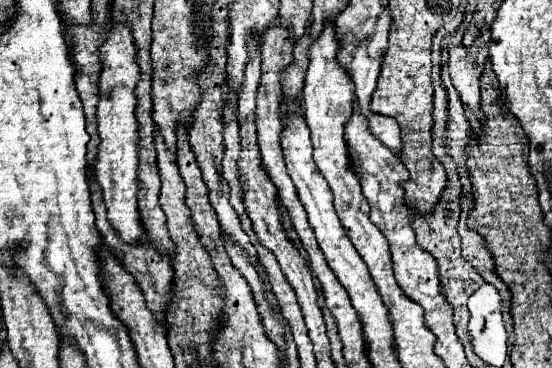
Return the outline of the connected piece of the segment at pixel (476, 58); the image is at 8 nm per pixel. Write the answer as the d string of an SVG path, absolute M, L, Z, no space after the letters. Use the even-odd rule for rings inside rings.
M482 29L470 47L464 47L462 43L448 45L448 69L450 69L452 83L456 91L460 93L462 103L468 105L472 115L480 121L484 117L480 111L478 81L480 81L482 67L488 57L488 43L490 43L490 31Z

